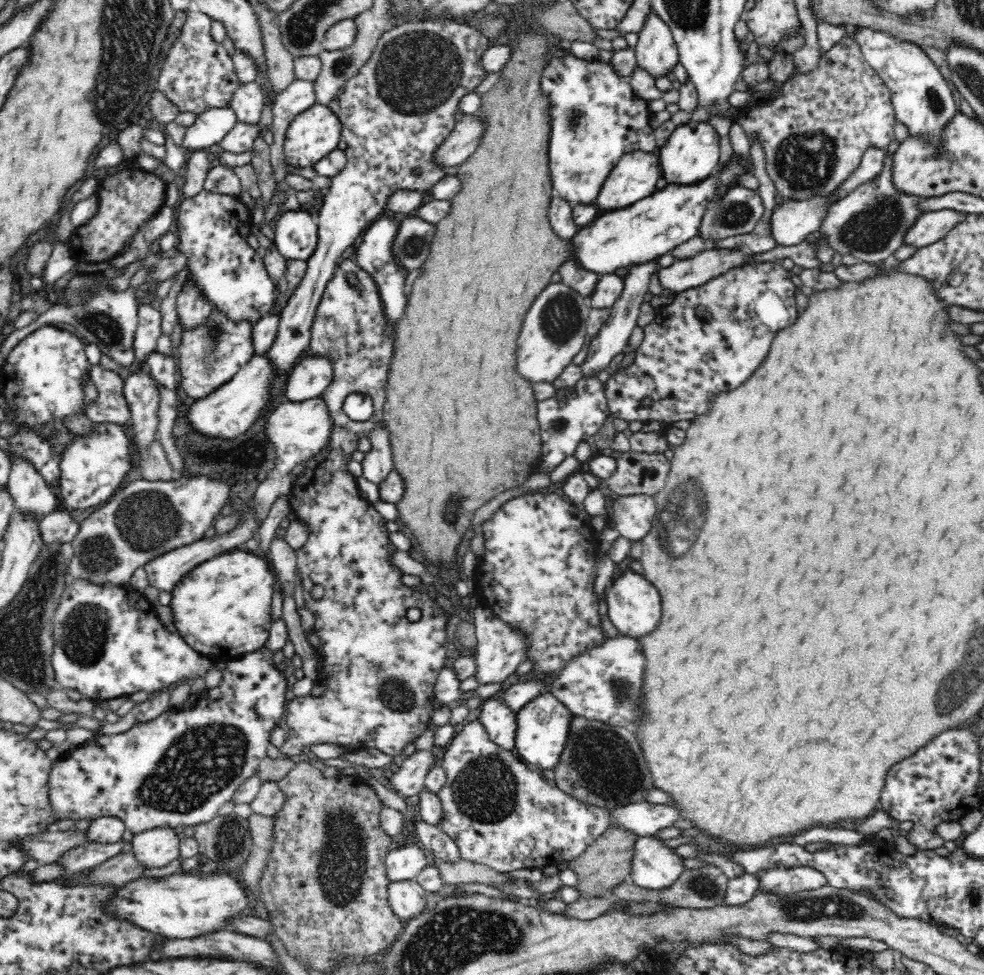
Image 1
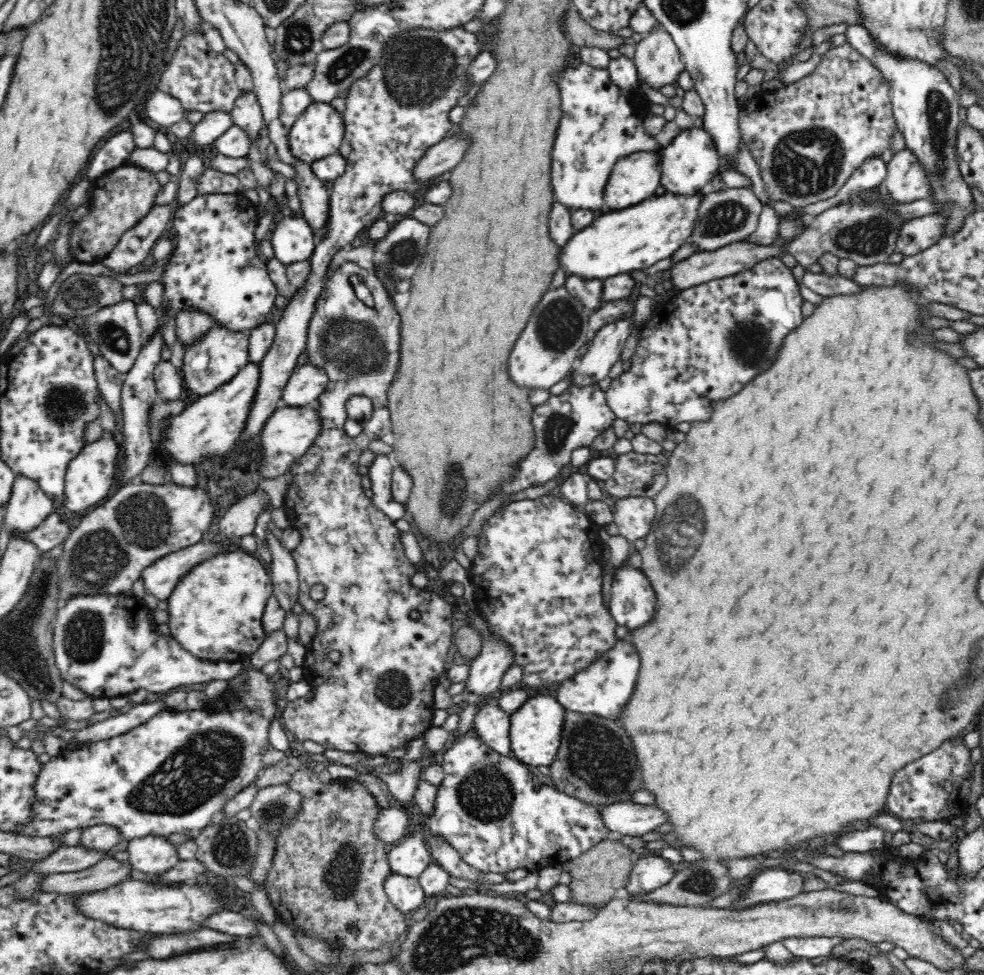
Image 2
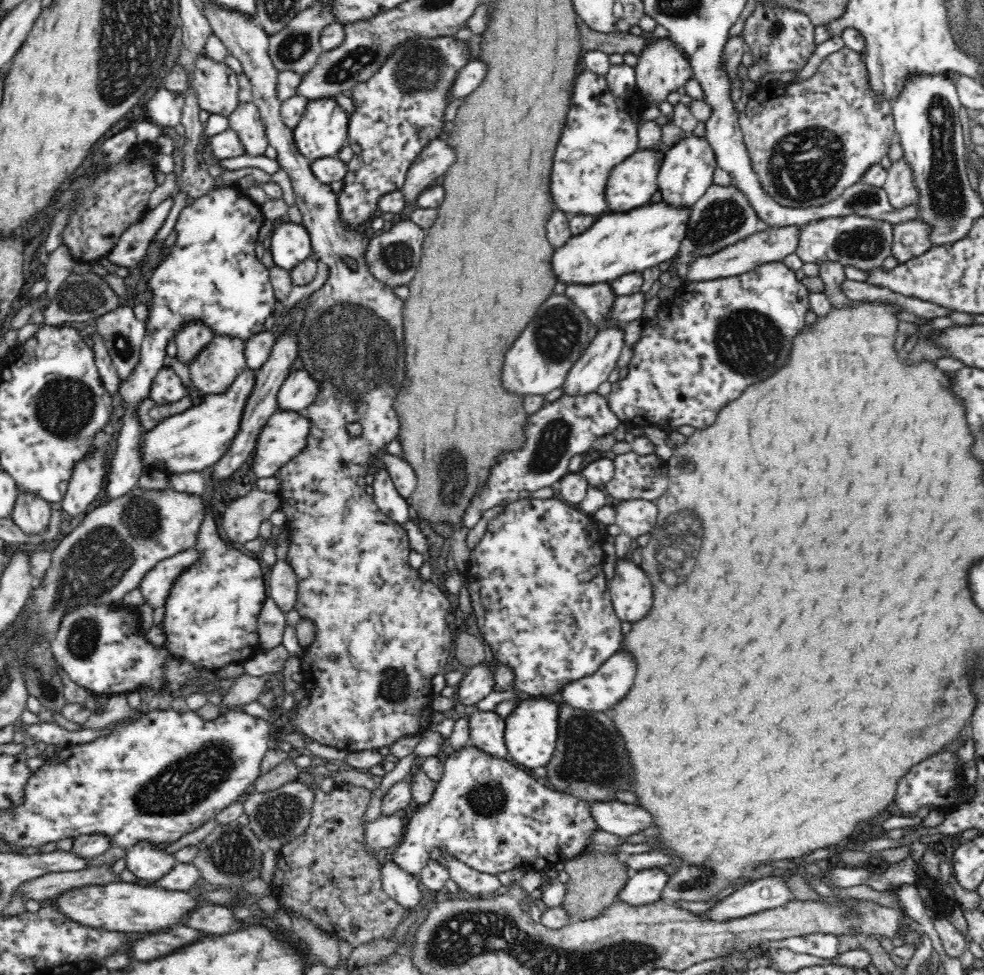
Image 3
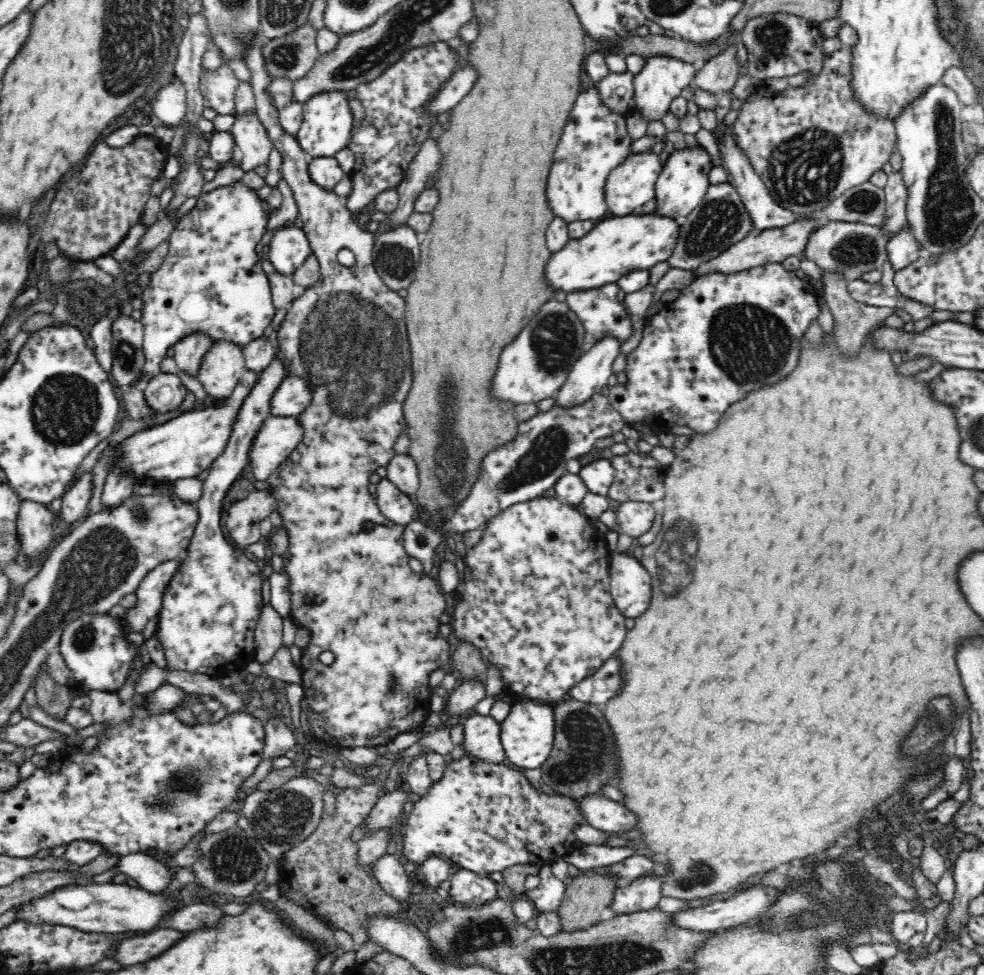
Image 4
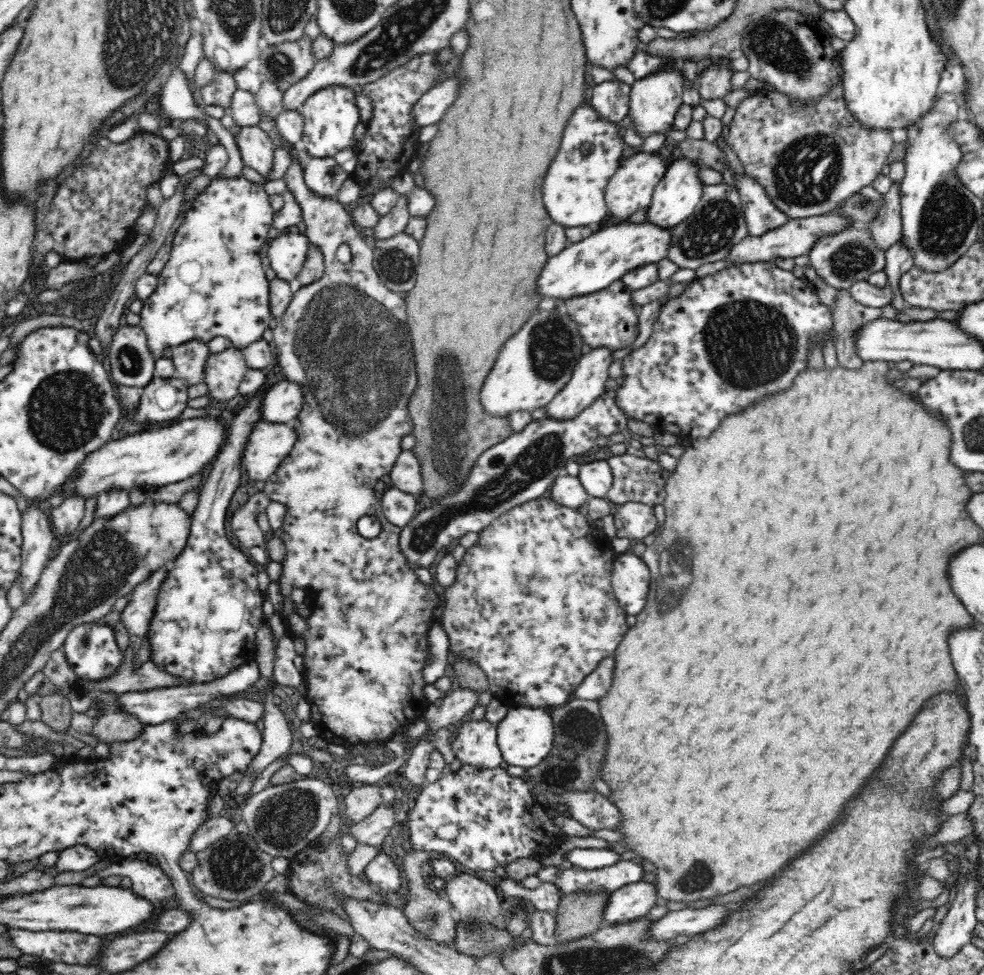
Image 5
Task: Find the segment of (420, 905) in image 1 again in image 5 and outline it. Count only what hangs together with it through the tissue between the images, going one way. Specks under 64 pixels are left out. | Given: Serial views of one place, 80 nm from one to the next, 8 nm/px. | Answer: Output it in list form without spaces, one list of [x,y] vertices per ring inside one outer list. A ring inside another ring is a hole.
[[[381,852],[365,866],[362,877],[382,894],[395,892],[402,884],[400,870],[392,862],[390,855]]]

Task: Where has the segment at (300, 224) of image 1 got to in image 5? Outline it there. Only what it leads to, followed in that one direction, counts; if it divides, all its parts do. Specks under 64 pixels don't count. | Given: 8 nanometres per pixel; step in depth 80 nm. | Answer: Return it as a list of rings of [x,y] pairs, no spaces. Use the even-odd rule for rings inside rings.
[[[297,230],[274,233],[265,251],[276,277],[286,282],[296,280],[307,257],[309,238]]]

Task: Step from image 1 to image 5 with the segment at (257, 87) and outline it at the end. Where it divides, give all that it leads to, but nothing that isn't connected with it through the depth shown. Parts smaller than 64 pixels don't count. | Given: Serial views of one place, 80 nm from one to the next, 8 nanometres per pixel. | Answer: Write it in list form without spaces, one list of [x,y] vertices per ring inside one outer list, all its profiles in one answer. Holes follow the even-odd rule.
[[[257,126],[242,128],[238,138],[235,139],[243,158],[243,164],[256,170],[265,179],[272,180],[270,174],[274,166],[274,150],[276,146],[264,130]]]

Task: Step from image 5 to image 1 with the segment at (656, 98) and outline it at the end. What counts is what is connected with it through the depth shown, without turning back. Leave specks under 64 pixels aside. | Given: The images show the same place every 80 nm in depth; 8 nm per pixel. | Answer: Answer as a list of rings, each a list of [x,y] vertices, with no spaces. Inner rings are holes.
[[[654,11],[648,16],[644,29],[639,32],[639,39],[635,47],[635,58],[637,67],[643,69],[655,80],[659,77],[667,77],[676,70],[680,64],[677,44],[668,25],[656,16]]]

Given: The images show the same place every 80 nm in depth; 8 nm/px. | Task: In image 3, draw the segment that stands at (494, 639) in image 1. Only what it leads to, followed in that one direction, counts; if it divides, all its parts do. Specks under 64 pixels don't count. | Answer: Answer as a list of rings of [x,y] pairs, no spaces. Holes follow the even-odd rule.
[[[476,666],[471,668],[463,677],[456,690],[456,709],[464,706],[476,705],[482,698],[492,692],[494,679],[492,679],[489,666]]]

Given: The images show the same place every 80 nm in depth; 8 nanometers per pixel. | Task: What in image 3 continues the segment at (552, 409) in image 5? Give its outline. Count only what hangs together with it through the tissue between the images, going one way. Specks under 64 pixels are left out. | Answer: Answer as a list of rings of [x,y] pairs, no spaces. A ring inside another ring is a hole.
[[[602,330],[592,334],[589,345],[572,365],[562,386],[562,394],[584,396],[596,393],[617,366],[624,345],[623,330]]]

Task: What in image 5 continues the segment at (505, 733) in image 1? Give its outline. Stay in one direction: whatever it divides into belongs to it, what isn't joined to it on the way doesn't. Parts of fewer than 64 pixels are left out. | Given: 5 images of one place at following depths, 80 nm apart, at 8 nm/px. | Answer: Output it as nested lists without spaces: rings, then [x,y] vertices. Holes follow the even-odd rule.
[[[466,719],[450,745],[455,758],[462,765],[479,769],[502,766],[502,753],[496,740],[496,725],[486,719]]]

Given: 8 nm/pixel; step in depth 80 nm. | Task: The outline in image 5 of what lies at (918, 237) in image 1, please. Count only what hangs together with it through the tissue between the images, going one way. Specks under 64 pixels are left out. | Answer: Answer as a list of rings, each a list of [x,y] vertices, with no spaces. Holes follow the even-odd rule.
[[[902,243],[893,244],[885,250],[885,267],[883,271],[887,277],[887,284],[892,293],[891,305],[896,308],[904,308],[908,303],[903,299],[900,290],[900,279],[913,267],[912,253]]]

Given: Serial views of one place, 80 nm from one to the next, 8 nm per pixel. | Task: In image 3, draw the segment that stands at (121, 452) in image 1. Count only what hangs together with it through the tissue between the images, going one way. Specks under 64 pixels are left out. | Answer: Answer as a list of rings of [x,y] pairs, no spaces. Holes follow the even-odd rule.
[[[100,450],[76,463],[67,491],[59,504],[59,509],[67,518],[86,514],[88,506],[103,492],[107,473],[104,452]]]

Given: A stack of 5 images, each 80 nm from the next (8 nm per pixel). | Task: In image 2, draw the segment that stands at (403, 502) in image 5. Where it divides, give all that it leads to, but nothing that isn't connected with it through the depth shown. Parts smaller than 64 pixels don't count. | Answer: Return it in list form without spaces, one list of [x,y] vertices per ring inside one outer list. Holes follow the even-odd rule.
[[[378,455],[369,467],[368,476],[371,478],[369,493],[376,505],[388,518],[398,522],[405,516],[406,507],[393,499],[391,491],[391,474],[394,460],[386,455]]]

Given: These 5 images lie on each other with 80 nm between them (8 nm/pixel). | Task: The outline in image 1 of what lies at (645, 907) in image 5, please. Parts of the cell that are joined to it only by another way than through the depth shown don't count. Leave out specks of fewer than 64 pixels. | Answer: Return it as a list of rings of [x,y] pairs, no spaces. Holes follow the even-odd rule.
[[[637,837],[634,840],[634,850],[629,881],[640,890],[668,888],[686,870],[682,865],[682,857],[662,845],[660,839]]]

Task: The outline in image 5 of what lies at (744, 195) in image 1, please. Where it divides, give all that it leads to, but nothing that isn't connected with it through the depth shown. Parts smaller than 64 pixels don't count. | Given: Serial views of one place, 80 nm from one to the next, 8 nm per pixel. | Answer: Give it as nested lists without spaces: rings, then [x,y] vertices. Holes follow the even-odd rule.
[[[724,183],[703,186],[702,199],[693,214],[670,229],[666,256],[679,268],[696,270],[706,262],[727,259],[732,247],[744,240],[746,235],[748,231],[739,193]]]

